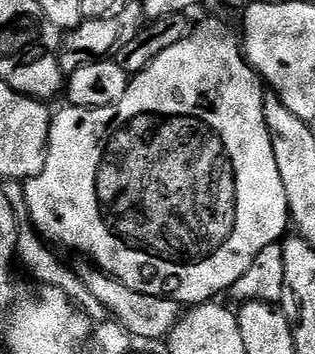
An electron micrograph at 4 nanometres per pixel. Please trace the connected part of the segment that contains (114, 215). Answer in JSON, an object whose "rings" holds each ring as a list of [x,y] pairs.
{"rings":[[[210,18],[207,22],[200,23],[199,26],[197,23],[185,38],[181,38],[179,42],[172,44],[172,48],[164,48],[164,52],[160,52],[160,56],[156,56],[156,60],[152,60],[152,64],[148,64],[148,68],[144,68],[140,73],[133,75],[130,86],[124,92],[124,96],[120,96],[120,100],[116,104],[112,104],[108,108],[92,108],[91,110],[67,105],[66,110],[60,111],[59,114],[57,111],[53,115],[50,124],[50,143],[48,144],[44,168],[36,177],[29,179],[25,183],[25,213],[30,215],[35,230],[46,239],[47,243],[55,244],[54,242],[59,242],[60,245],[67,246],[70,250],[75,250],[78,256],[93,262],[105,274],[111,274],[113,278],[119,278],[124,284],[128,284],[128,288],[132,288],[144,296],[170,298],[173,302],[179,304],[201,304],[217,299],[219,297],[217,294],[225,295],[234,287],[236,280],[240,280],[240,276],[244,276],[244,272],[248,272],[248,268],[252,268],[252,260],[256,260],[256,256],[260,256],[260,252],[264,252],[264,248],[268,248],[268,244],[283,241],[284,235],[287,233],[287,231],[285,232],[286,226],[288,230],[291,225],[288,196],[284,196],[284,183],[280,181],[280,168],[276,168],[276,155],[272,152],[272,140],[268,136],[268,124],[264,120],[264,93],[262,94],[262,90],[264,91],[264,83],[258,71],[247,62],[243,47],[240,45],[239,35],[235,31],[233,34],[218,18]]]}

